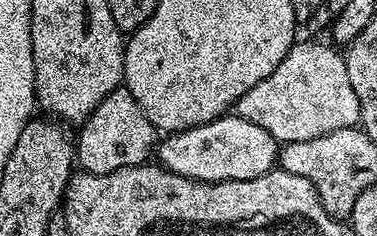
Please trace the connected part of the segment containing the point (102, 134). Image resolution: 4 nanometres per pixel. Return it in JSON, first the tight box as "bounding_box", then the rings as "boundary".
{"bounding_box":[75,85,159,175],"boundary":[[[124,85],[116,87],[107,97],[103,97],[103,101],[99,101],[85,122],[80,124],[78,135],[75,135],[75,163],[81,171],[89,171],[93,175],[106,175],[107,173],[115,173],[124,167],[140,167],[146,162],[145,159],[154,154],[155,144],[159,139],[159,132],[153,127],[151,121],[147,119],[147,113],[143,113],[143,109],[139,109],[139,101],[135,101],[135,97],[131,97],[131,93]]]}

